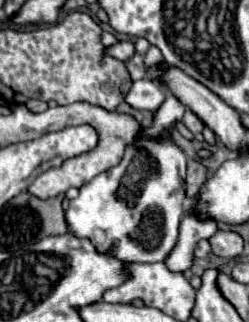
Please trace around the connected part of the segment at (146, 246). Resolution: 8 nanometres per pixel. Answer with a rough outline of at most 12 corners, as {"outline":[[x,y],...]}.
{"outline":[[167,92],[121,162],[79,188],[75,236],[121,262],[165,262],[187,156]]}

